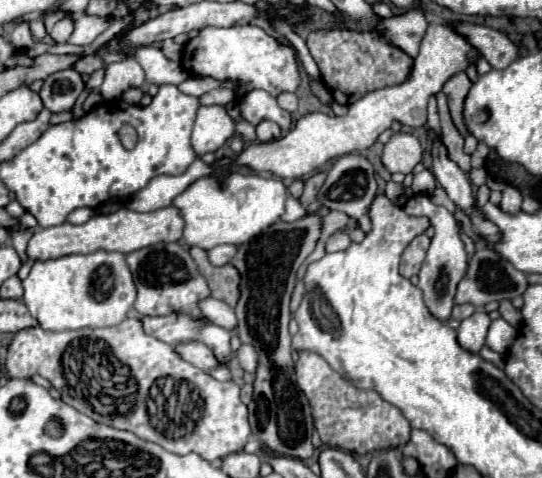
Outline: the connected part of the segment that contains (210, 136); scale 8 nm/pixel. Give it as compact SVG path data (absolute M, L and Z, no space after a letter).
M201 106L193 126L191 146L197 156L217 152L235 132L235 122L223 106Z

